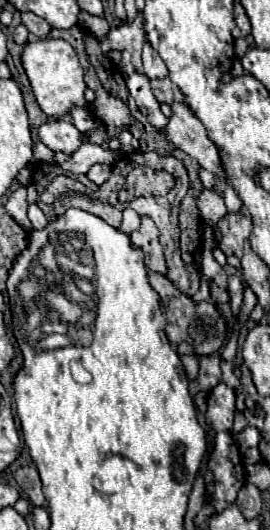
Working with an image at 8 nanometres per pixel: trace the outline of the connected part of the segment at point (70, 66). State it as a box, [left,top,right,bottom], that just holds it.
[21,37,87,119]

